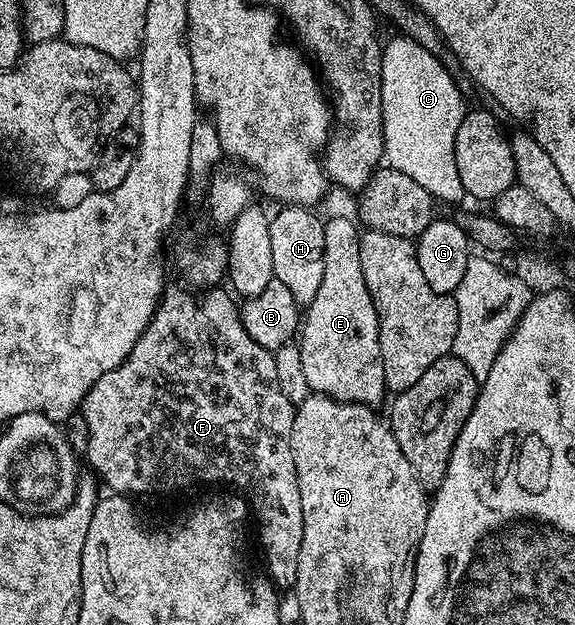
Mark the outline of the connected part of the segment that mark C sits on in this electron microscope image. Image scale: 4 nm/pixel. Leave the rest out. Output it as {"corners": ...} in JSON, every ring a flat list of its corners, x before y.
{"corners":[[394,35,390,42,382,45,380,67,380,93,384,115,384,161,396,171,402,171,421,187,431,193,435,202,458,201,466,197,464,183,460,183,460,171,456,171,456,131,468,112,468,104,462,98,462,89,454,82,455,74,432,55,420,43,410,37]]}

